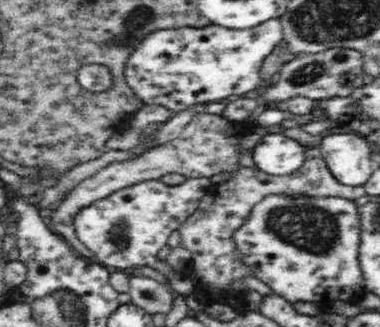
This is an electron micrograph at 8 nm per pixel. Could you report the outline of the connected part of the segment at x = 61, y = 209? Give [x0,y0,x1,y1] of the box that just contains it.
[46,111,243,260]

